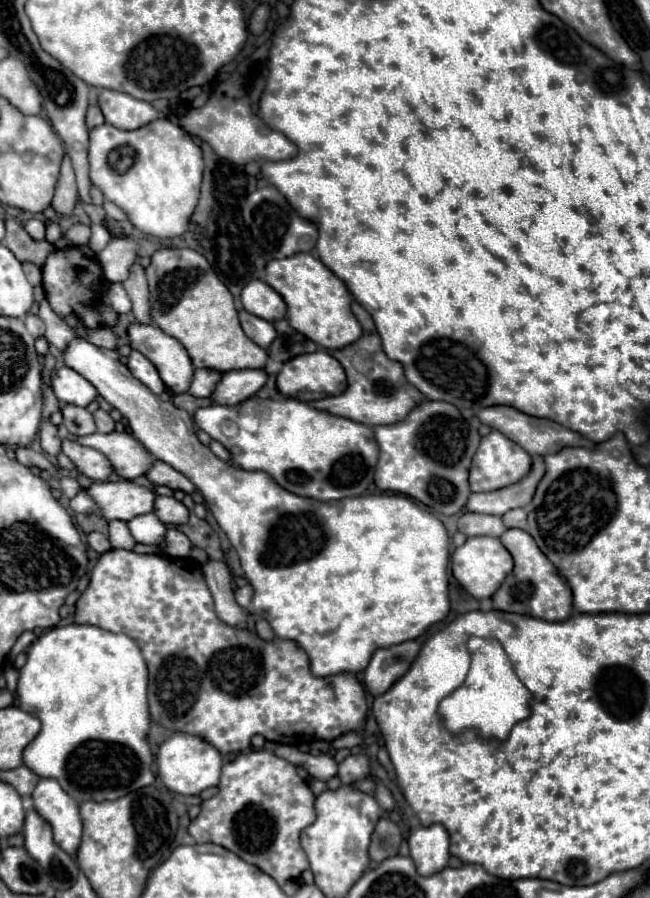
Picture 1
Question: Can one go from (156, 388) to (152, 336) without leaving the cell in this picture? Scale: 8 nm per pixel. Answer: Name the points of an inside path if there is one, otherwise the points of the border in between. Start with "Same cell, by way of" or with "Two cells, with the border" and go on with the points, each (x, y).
Two cells, with the border (132, 350), (138, 350), (153, 362), (167, 390)

